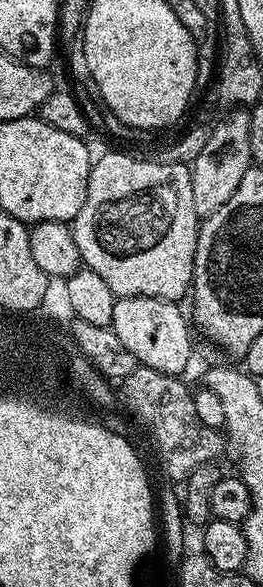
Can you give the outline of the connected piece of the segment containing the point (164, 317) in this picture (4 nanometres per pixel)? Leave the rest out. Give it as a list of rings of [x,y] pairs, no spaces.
[[[124,296],[114,301],[110,327],[116,338],[120,338],[120,342],[124,342],[128,350],[132,350],[141,367],[181,377],[182,371],[190,364],[191,325],[188,323],[187,313],[185,316],[178,307],[172,300],[151,296]]]

